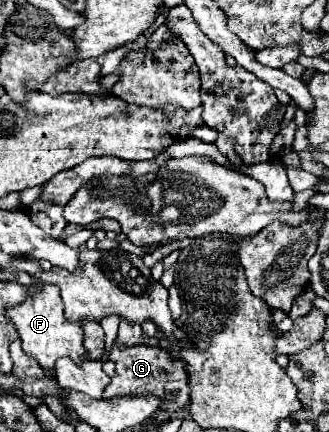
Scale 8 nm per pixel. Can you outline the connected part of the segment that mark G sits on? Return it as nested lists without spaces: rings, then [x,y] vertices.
[[[135,345],[129,349],[117,349],[113,347],[111,361],[115,361],[115,377],[107,385],[103,399],[111,397],[133,397],[143,393],[153,393],[163,399],[163,411],[177,411],[189,403],[189,385],[187,385],[187,365],[179,361],[179,357],[173,357],[169,349],[157,345]]]

